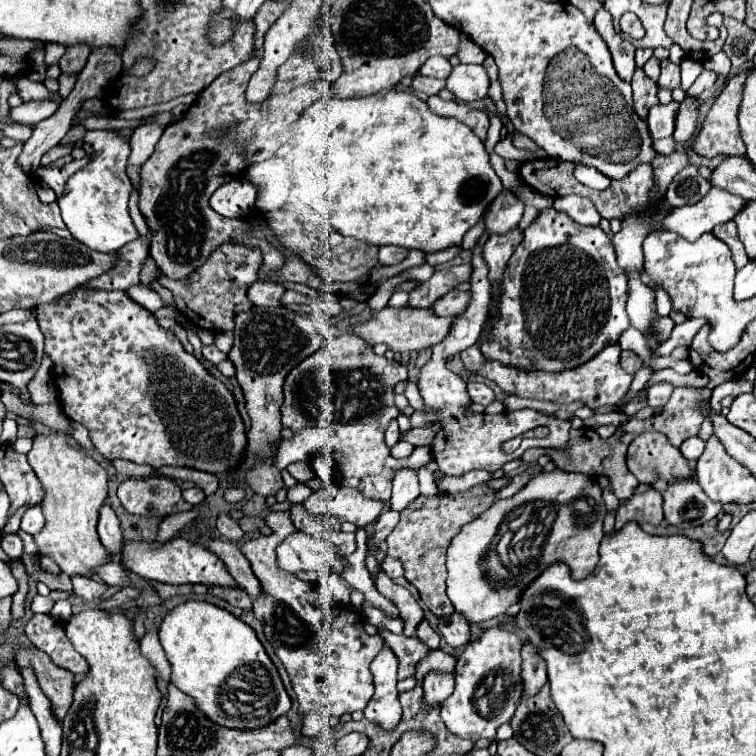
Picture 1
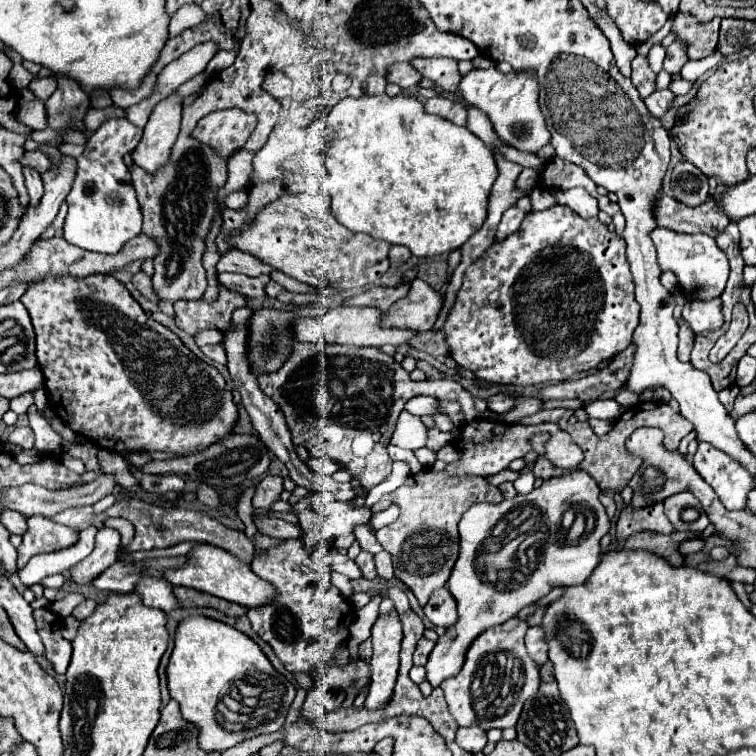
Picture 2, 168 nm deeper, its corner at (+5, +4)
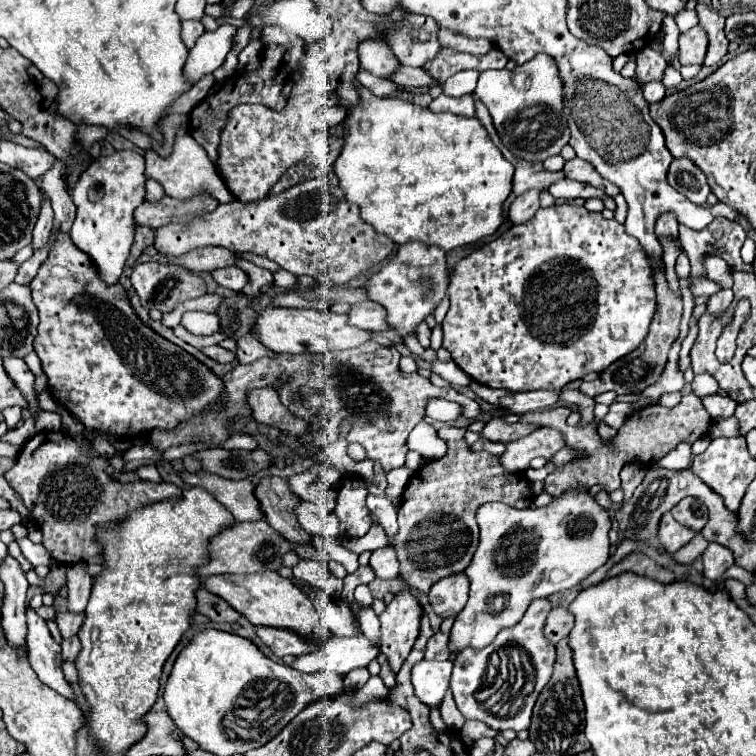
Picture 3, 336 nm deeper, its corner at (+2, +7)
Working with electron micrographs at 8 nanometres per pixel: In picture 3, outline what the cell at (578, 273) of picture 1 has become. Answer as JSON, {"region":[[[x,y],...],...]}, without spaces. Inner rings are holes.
{"region":[[[553,204],[549,208],[539,208],[539,212],[527,224],[509,226],[501,236],[463,258],[451,274],[449,300],[451,308],[443,320],[443,348],[449,350],[453,362],[457,362],[457,366],[461,366],[473,380],[489,388],[503,388],[509,392],[561,390],[565,384],[581,380],[589,372],[603,372],[611,362],[623,358],[641,344],[641,340],[647,336],[647,328],[657,306],[655,286],[653,280],[649,280],[649,264],[645,264],[645,252],[641,252],[637,240],[629,236],[625,226],[617,220],[607,220],[601,212],[589,212],[585,206],[573,204]]]}

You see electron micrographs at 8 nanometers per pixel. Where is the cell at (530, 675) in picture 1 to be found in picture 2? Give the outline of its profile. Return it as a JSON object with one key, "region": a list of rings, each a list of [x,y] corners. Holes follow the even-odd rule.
{"region":[[[542,625],[530,627],[526,633],[526,649],[534,661],[544,665],[548,661],[548,647],[546,647],[546,637],[542,631]]]}

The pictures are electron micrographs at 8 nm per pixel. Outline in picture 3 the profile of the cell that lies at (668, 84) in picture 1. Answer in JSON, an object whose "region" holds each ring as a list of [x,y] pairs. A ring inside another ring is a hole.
{"region":[[[693,26],[689,32],[679,36],[679,62],[681,64],[701,64],[705,58],[707,36],[701,26]]]}

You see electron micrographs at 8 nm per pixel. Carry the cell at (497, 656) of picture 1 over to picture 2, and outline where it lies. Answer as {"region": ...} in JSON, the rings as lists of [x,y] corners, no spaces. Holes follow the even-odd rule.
{"region":[[[512,617],[510,621],[484,631],[468,649],[466,663],[456,677],[442,681],[442,691],[448,701],[448,709],[460,727],[480,725],[488,729],[514,727],[528,697],[538,691],[540,667],[530,659],[524,647],[524,635],[528,631],[526,619]]]}

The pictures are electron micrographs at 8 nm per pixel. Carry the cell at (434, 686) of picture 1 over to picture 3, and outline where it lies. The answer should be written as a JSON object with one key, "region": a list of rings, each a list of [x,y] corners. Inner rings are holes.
{"region":[[[569,488],[561,496],[553,498],[551,504],[541,508],[511,508],[503,502],[487,502],[481,504],[477,510],[477,524],[479,524],[479,546],[475,550],[475,556],[471,564],[465,568],[465,576],[469,578],[471,590],[469,600],[465,608],[457,614],[455,624],[449,634],[449,660],[455,660],[459,652],[465,648],[481,650],[487,646],[499,630],[513,626],[521,620],[527,606],[535,598],[547,598],[555,592],[569,590],[577,586],[581,580],[585,580],[591,572],[595,572],[599,566],[603,566],[609,558],[609,530],[611,530],[611,518],[607,510],[603,510],[595,496],[589,494],[587,488]],[[575,520],[579,520],[579,528],[585,524],[585,538],[569,538],[569,534],[575,534]]]}

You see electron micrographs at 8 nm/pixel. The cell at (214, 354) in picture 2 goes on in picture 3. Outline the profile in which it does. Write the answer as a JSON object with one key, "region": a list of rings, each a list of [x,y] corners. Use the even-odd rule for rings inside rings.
{"region":[[[207,346],[207,348],[203,350],[203,354],[209,356],[209,358],[213,358],[213,360],[217,360],[217,362],[221,362],[221,364],[233,362],[233,358],[235,358],[233,352],[229,352],[229,350],[221,348],[221,346]]]}

